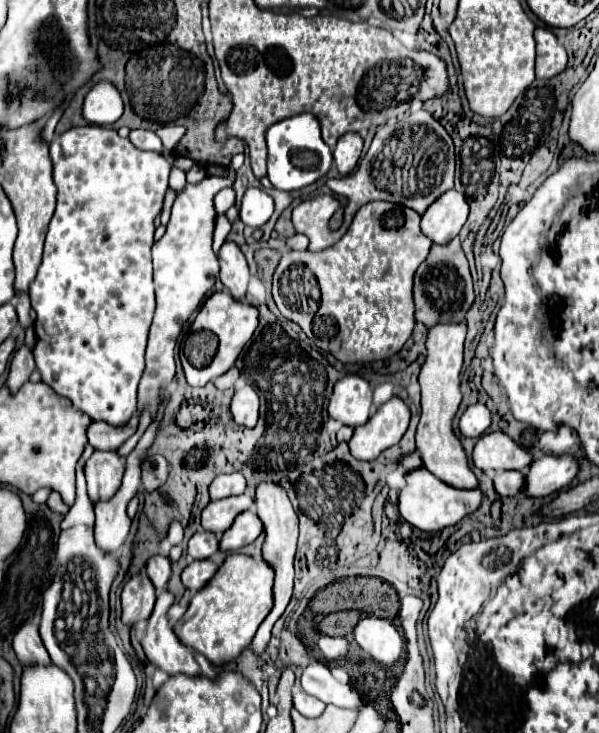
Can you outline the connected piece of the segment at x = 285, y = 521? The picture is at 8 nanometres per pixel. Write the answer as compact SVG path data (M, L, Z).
M262 483L256 489L256 509L258 509L258 517L264 523L264 531L266 531L266 541L262 547L262 555L264 561L274 569L276 573L276 581L274 581L274 607L270 611L270 615L266 617L266 621L260 625L254 641L252 641L252 649L256 653L262 653L270 641L270 631L272 625L276 623L276 619L284 613L290 595L292 595L292 581L294 581L294 553L296 553L296 541L298 541L298 515L292 509L292 503L286 495L286 491L276 485L276 483Z

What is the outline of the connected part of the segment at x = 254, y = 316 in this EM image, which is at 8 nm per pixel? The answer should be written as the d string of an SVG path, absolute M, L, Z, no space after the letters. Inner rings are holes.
M216 291L212 293L204 305L200 307L194 323L192 323L192 331L212 331L216 337L218 337L218 351L212 359L210 365L198 369L198 367L192 367L190 363L182 363L184 365L184 373L186 373L186 379L190 385L206 385L208 381L220 377L222 373L226 373L230 367L234 367L240 351L244 349L244 345L250 341L254 329L258 327L258 311L244 303L244 301L236 301L232 299L232 295L228 291Z

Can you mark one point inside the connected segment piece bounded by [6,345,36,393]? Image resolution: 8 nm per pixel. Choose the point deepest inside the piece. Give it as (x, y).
(22, 365)

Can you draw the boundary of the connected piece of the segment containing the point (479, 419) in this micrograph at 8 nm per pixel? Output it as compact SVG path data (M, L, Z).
M476 403L464 411L464 415L460 417L458 429L464 437L482 437L488 431L490 423L492 423L492 417L488 407L482 403Z

